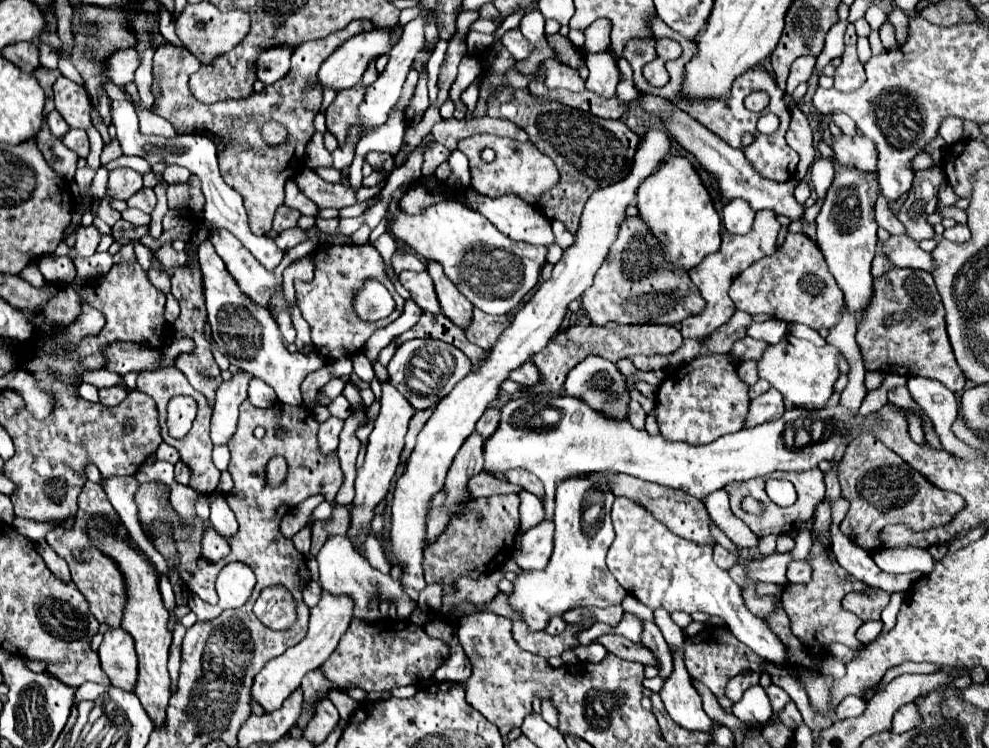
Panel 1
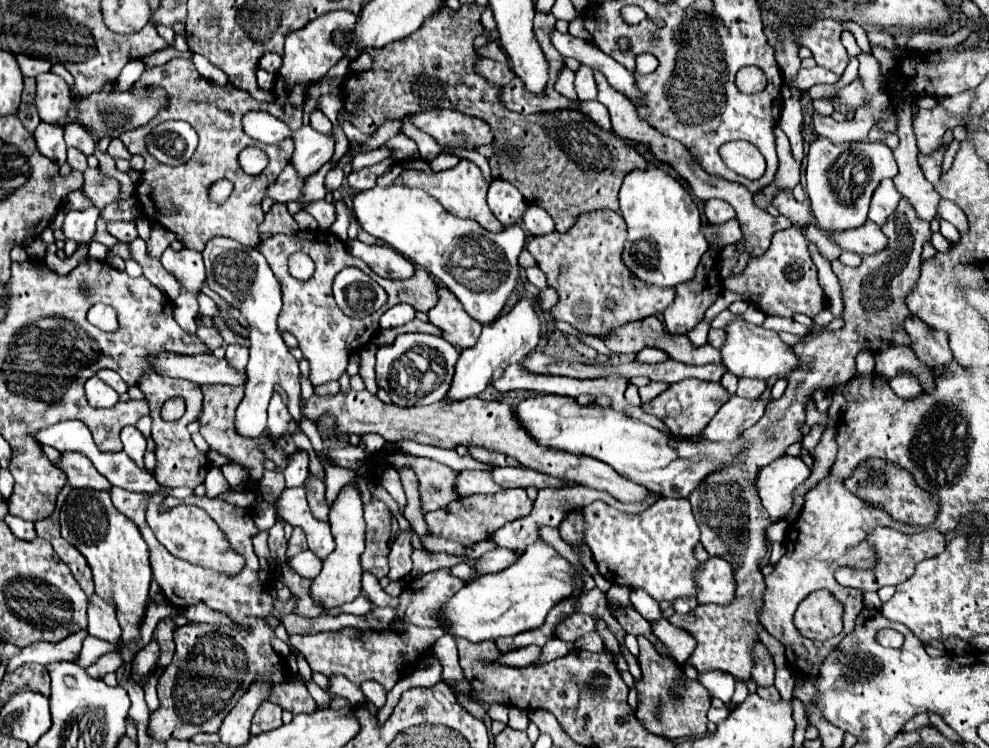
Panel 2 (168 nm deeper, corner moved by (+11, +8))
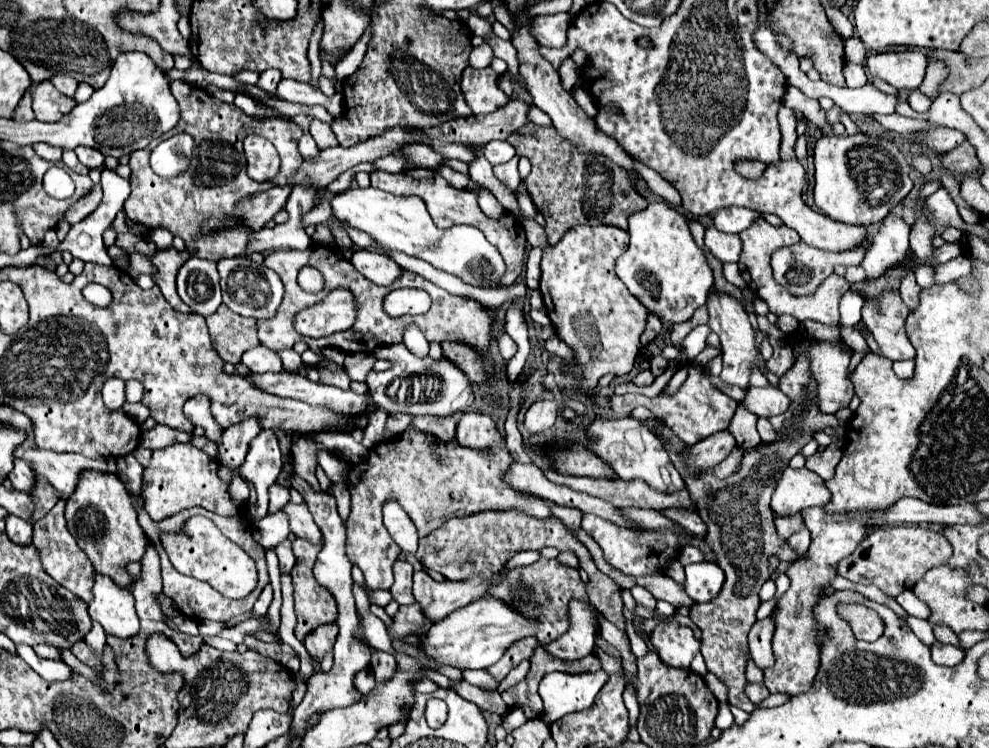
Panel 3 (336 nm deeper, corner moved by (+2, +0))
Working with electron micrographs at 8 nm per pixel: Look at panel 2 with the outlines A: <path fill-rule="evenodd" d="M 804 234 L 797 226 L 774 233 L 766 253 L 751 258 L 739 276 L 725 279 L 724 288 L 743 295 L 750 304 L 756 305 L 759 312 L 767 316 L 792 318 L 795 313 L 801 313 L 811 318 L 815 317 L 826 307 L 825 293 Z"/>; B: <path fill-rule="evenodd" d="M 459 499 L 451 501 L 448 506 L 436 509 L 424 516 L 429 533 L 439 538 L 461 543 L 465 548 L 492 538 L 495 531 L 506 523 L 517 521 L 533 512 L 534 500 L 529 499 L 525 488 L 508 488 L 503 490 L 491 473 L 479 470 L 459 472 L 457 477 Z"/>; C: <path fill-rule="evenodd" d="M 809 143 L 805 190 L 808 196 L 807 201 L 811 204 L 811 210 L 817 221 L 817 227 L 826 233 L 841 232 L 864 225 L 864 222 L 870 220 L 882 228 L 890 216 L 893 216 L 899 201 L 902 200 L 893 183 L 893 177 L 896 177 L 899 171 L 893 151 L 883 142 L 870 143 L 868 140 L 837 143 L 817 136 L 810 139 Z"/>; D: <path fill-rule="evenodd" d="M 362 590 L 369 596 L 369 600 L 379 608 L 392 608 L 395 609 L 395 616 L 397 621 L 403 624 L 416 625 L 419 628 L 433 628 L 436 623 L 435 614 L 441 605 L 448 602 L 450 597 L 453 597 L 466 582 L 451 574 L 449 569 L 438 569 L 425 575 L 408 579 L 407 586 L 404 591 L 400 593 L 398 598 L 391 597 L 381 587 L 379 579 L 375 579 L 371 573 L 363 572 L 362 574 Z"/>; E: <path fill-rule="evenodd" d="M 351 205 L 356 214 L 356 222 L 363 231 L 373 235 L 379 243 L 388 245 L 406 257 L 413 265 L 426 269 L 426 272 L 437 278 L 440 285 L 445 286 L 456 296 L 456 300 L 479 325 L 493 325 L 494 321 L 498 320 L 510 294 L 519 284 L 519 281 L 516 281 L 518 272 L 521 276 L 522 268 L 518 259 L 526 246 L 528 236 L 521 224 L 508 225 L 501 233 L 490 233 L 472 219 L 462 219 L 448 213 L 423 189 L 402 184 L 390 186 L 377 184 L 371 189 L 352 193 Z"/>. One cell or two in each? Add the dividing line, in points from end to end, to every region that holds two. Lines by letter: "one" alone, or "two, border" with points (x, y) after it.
A: one
B: two, border (503, 490), (495, 493), (475, 493), (459, 498)
C: two, border (892, 180), (885, 178), (873, 191), (869, 201), (867, 219)
D: one
E: one

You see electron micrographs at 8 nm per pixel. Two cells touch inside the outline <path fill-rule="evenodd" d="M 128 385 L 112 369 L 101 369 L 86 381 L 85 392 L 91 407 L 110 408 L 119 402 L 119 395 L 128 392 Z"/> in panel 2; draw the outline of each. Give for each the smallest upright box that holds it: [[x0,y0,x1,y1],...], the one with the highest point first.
[[97,369,128,395],[85,374,119,408]]

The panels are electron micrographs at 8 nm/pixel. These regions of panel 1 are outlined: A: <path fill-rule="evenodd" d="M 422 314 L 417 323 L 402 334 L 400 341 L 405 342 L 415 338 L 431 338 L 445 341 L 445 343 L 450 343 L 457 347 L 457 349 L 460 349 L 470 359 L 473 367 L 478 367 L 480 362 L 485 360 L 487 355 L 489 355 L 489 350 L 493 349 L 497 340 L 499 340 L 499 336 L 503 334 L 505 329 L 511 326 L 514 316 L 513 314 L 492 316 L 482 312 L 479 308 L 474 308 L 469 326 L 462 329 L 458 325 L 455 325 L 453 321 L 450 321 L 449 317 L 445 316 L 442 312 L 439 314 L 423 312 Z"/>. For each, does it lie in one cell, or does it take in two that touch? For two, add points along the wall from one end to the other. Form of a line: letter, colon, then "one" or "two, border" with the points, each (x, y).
A: two, border (464, 329), (464, 336), (470, 342), (488, 350)

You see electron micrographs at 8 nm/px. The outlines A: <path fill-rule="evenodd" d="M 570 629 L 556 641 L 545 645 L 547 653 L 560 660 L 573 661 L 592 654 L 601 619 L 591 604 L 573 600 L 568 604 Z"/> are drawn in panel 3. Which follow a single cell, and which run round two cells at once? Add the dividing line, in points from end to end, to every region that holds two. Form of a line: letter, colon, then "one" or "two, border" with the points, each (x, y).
A: one

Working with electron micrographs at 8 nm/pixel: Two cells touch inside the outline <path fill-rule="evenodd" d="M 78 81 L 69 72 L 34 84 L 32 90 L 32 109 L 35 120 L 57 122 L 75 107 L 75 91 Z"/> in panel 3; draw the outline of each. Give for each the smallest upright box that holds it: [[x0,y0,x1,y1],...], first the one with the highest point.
[[49,72,78,98],[31,80,75,122]]

